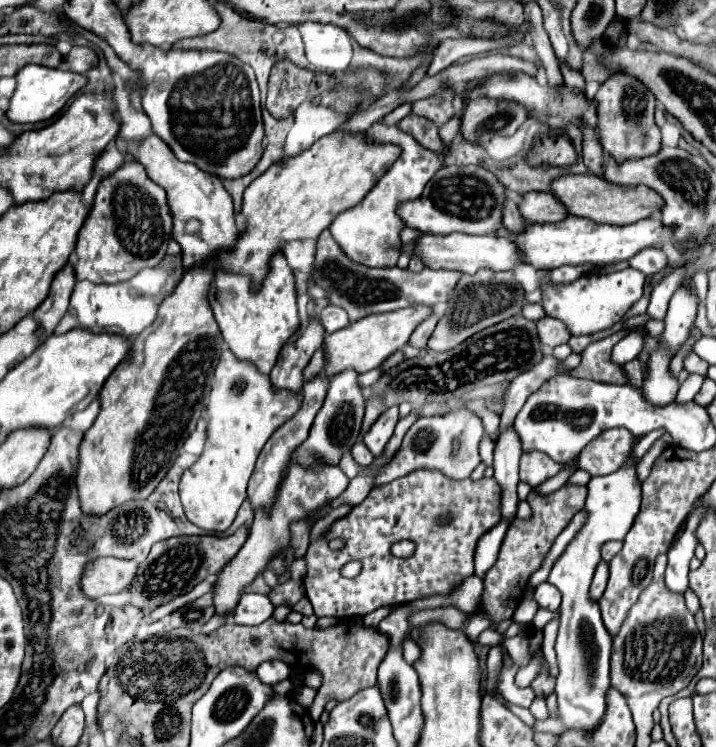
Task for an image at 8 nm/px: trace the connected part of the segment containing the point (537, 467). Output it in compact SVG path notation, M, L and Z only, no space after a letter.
M525 452L521 456L521 468L519 468L519 480L527 482L531 488L545 482L547 478L557 476L563 470L557 462L551 462L545 454L539 452Z

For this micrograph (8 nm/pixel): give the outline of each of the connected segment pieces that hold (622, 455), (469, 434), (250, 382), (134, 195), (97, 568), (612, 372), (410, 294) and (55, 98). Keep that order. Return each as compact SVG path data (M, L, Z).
M611 428L593 438L577 458L577 470L585 470L591 476L603 476L619 470L631 454L633 434L627 428Z
M455 410L447 416L431 416L431 418L419 418L405 434L401 450L393 456L393 460L385 466L385 470L375 478L377 484L387 484L395 478L401 478L417 468L435 468L447 474L449 478L469 478L469 474L475 470L475 466L481 462L479 458L479 442L483 438L483 422L481 418L471 410Z
M225 350L215 368L215 382L209 394L207 444L201 458L181 476L179 494L187 518L207 532L225 532L247 498L247 482L253 474L257 456L271 434L291 420L303 400L303 392L277 392L269 376L257 372L249 362L237 360Z
M129 158L97 186L91 212L79 230L73 268L77 280L115 284L131 280L139 270L157 266L165 258L173 218L165 190L151 182L143 166Z
M97 558L83 574L81 588L89 598L103 594L127 592L135 580L135 570L139 564L135 560L121 558Z
M643 326L637 328L627 328L619 330L617 334L603 338L599 342L589 344L581 352L581 364L573 370L569 370L571 376L577 378L587 378L587 380L597 380L597 382L609 382L609 384L627 384L627 374L623 374L623 366L615 364L611 360L611 350L613 346L625 338L629 332L645 332Z
M323 230L317 240L315 268L311 272L311 278L317 286L321 286L327 292L327 298L331 304L343 308L349 314L349 322L357 322L371 314L391 312L413 304L435 306L439 302L445 302L453 292L453 288L457 286L461 274L455 270L433 270L433 268L423 268L419 274L407 268L403 270L399 266L369 268L369 266L351 262L351 258L347 258L343 250L339 250L339 244L333 242L331 232Z
M37 64L23 66L23 70L19 70L15 80L17 80L17 88L11 96L11 102L5 114L11 122L17 122L17 124L35 124L35 122L53 118L65 106L65 102L75 92L79 92L87 82L83 74L75 74L69 70L61 70L61 68L43 68Z

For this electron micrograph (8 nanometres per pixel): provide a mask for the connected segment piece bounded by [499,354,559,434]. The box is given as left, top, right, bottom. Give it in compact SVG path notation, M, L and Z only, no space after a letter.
M547 354L539 366L533 366L531 370L519 374L507 388L505 392L505 400L503 400L503 410L501 410L501 426L499 426L499 434L501 430L507 430L513 426L517 412L523 408L523 402L535 392L539 390L539 386L549 380L551 376L559 374L559 360L555 360L551 354Z

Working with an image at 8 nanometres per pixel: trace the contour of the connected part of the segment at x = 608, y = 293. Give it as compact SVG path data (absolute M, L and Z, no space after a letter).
M633 268L611 274L587 274L565 286L547 284L543 288L543 308L547 316L561 320L573 336L595 334L611 328L631 310L631 306L643 296L643 284L645 276Z

